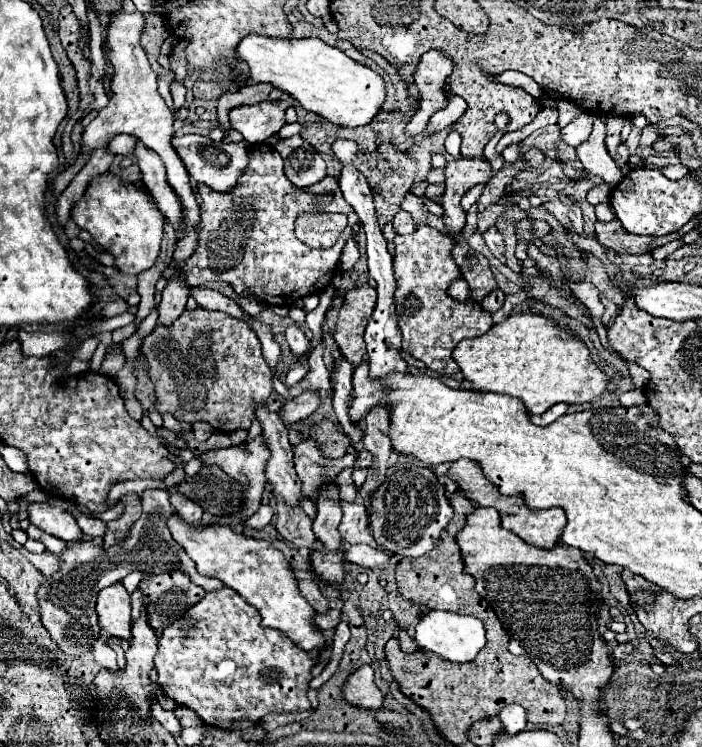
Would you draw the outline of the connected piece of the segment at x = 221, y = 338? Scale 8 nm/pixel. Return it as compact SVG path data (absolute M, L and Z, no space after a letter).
M197 307L193 311L183 311L169 327L157 325L141 345L141 353L147 361L147 375L155 385L155 409L159 413L171 413L177 421L205 421L217 431L231 433L235 429L249 429L255 419L257 405L265 405L273 391L275 371L267 365L261 355L261 343L253 329L227 313L209 311Z

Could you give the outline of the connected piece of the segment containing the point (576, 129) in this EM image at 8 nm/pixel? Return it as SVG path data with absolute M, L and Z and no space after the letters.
M583 113L583 115L579 115L573 123L569 123L567 127L561 129L563 141L569 143L571 147L579 147L581 143L585 143L585 141L589 139L591 129L593 129L591 115L589 115L589 113Z

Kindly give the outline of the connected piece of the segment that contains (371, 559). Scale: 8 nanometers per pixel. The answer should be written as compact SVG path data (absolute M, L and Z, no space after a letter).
M353 545L347 549L347 561L357 563L365 569L375 569L375 567L387 567L391 555L383 549L373 549L369 545Z

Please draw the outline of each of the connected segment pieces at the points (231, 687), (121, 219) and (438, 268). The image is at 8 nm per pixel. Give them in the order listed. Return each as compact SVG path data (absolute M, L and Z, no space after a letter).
M221 587L209 591L181 619L171 623L161 633L155 669L159 673L157 685L161 691L177 705L193 709L205 725L217 725L221 729L247 729L267 713L311 709L307 689L311 681L311 667L317 657L319 655L311 655L297 647L283 631L263 627L261 615L253 605L249 605L237 591Z
M99 175L89 183L87 193L73 205L71 217L81 229L87 229L95 243L109 249L119 271L139 275L153 267L163 237L163 215L149 197L135 185L125 185L117 177Z
M421 225L411 235L395 237L395 305L403 333L403 351L411 353L439 375L455 375L459 371L459 365L453 359L453 349L461 339L479 337L493 325L491 313L479 303L461 303L447 293L449 285L463 277L451 255L455 245L455 239L449 239L449 235L429 225Z

